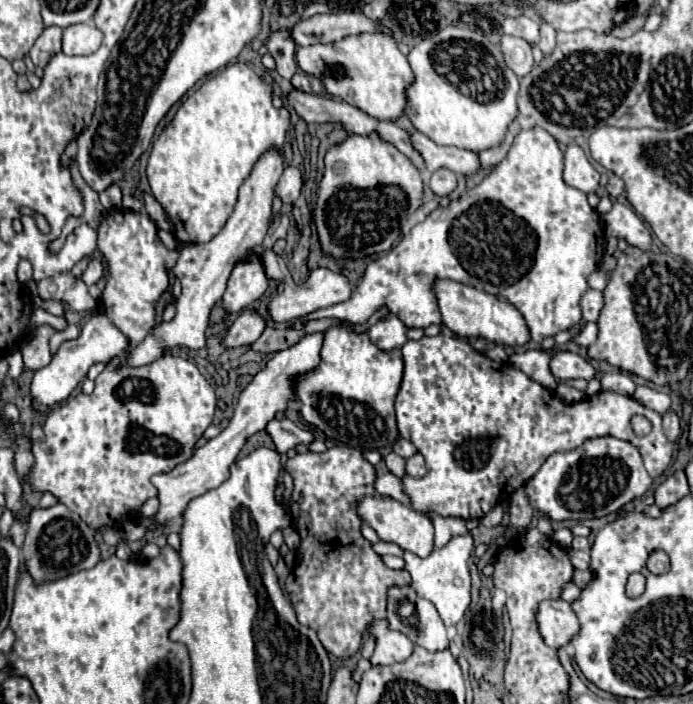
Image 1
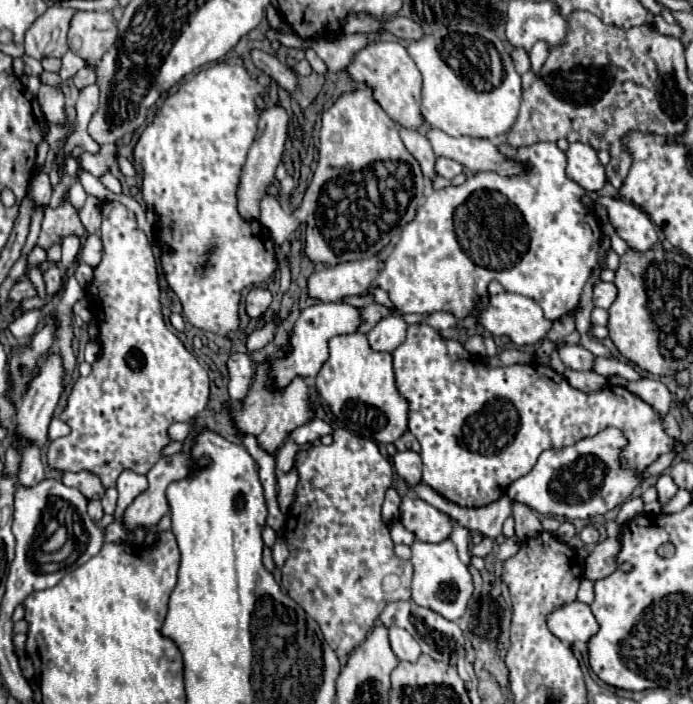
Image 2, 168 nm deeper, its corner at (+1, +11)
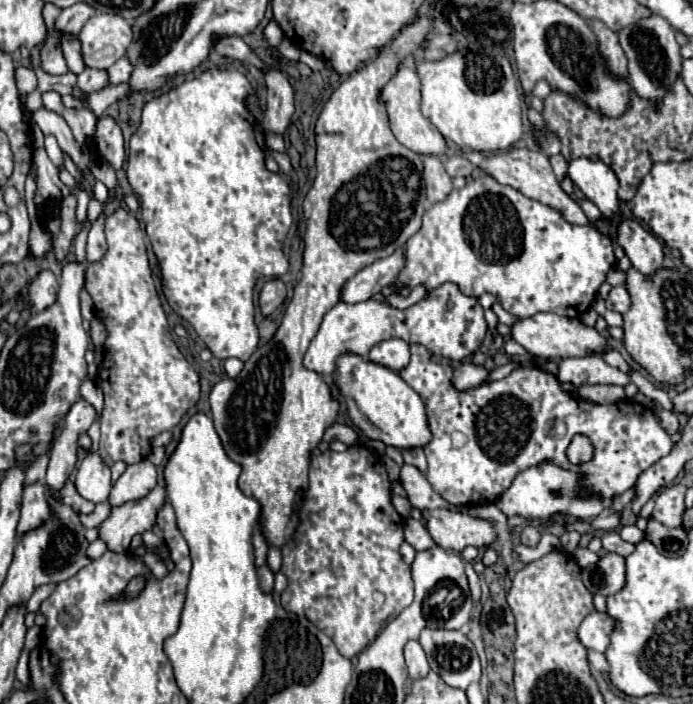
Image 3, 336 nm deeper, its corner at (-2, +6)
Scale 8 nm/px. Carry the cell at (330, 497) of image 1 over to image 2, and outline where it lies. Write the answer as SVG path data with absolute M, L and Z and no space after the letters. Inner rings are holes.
M337 429L333 433L333 445L317 445L301 451L295 457L295 463L299 471L299 485L297 497L287 513L285 541L289 557L283 565L281 585L287 595L319 623L331 649L345 659L367 637L387 603L411 597L413 565L393 553L389 525L385 525L381 517L381 505L385 491L391 487L393 467L385 457L381 457L373 441L357 437L347 429Z

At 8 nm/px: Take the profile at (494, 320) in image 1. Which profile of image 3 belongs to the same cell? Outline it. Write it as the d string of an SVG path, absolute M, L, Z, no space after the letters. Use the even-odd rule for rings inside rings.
M538 312L530 318L516 320L510 328L510 334L532 356L544 356L544 358L554 358L554 360L568 358L568 356L586 356L592 352L598 354L600 350L606 348L606 340L594 328L586 328L576 318L564 318L564 316L550 314L550 312Z

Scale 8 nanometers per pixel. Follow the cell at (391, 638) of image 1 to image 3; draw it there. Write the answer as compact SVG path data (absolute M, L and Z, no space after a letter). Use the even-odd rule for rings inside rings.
M410 640L404 646L404 656L406 656L406 666L408 666L408 672L410 672L412 680L424 678L428 674L430 668L428 668L428 662L426 662L426 654L416 640Z

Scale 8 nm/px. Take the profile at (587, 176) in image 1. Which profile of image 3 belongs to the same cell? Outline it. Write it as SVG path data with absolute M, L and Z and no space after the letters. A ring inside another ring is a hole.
M576 158L570 162L568 176L604 216L612 216L618 210L618 178L602 160Z

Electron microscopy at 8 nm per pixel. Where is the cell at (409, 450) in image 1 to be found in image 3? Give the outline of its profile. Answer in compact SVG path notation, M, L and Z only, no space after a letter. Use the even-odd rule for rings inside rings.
M408 448L408 450L404 450L402 452L404 454L404 462L406 464L412 464L412 466L416 466L418 470L426 470L426 458L424 458L424 452L422 452L422 448Z

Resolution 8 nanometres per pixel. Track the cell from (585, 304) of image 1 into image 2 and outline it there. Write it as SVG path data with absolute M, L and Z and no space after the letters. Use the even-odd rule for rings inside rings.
M601 281L601 283L595 285L595 289L593 289L593 303L595 303L597 307L609 309L611 303L615 301L615 297L617 297L617 287L615 287L615 283L605 283L605 281Z

